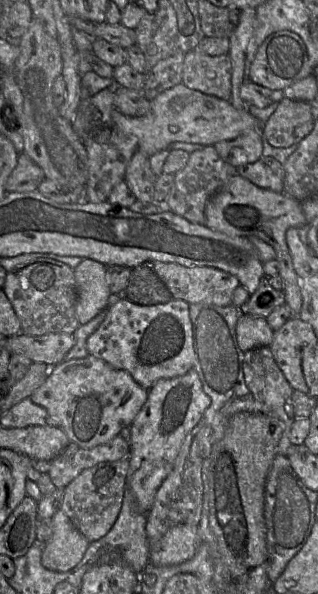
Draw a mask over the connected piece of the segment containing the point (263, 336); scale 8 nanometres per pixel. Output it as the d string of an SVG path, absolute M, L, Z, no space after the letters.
M241 315L236 324L236 338L239 348L249 351L260 347L270 347L274 331L265 318Z

